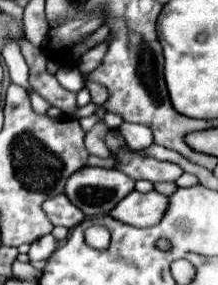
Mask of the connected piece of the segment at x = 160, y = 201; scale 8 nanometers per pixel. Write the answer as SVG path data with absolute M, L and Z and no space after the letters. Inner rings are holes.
M133 190L109 212L109 216L135 228L147 228L147 226L155 226L163 218L165 208L167 208L167 196L155 190L147 194Z

